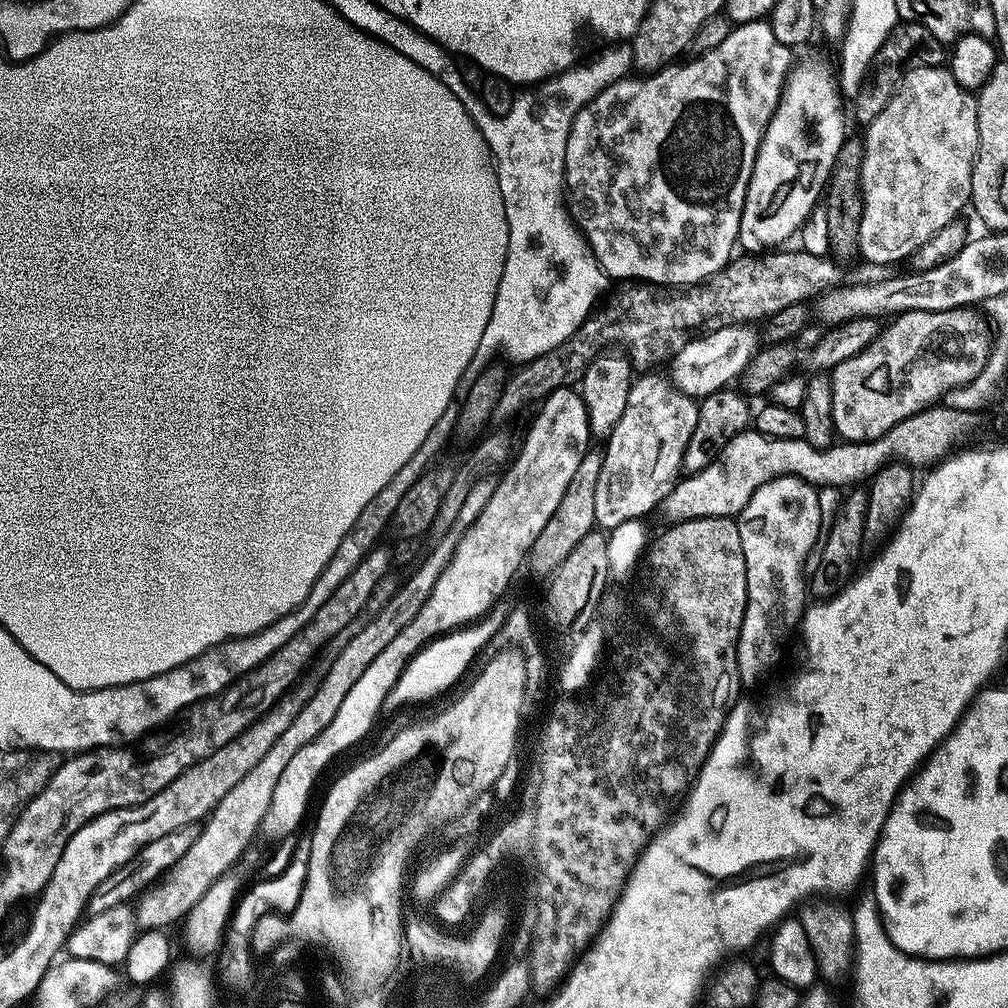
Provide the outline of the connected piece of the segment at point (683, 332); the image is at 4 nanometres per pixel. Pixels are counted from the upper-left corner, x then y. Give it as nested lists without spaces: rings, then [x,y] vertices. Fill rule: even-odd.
[[[788,250],[733,259],[703,284],[689,287],[688,296],[683,296],[680,290],[673,291],[676,292],[673,296],[667,296],[664,293],[667,291],[652,286],[621,287],[624,289],[617,296],[609,295],[608,305],[589,316],[569,340],[562,342],[562,346],[546,350],[546,354],[519,365],[516,372],[509,375],[492,411],[491,423],[504,424],[523,410],[524,403],[543,401],[554,390],[580,382],[588,364],[601,350],[609,347],[607,344],[632,344],[632,368],[652,370],[655,364],[667,365],[696,337],[731,324],[763,321],[788,306],[811,301],[811,296],[819,298],[845,283],[844,272],[836,265],[839,263],[835,259],[827,255],[815,256],[803,250],[784,251]]]

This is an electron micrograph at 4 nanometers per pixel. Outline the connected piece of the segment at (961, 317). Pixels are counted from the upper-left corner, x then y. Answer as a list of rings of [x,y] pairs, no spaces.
[[[955,308],[954,310],[942,310],[941,312],[901,312],[895,317],[892,325],[885,327],[878,337],[866,350],[854,354],[854,358],[846,358],[836,368],[831,369],[832,378],[832,427],[835,435],[841,441],[854,444],[863,444],[866,440],[877,440],[879,436],[885,436],[892,427],[906,418],[916,415],[924,408],[931,408],[945,394],[954,387],[969,384],[979,372],[984,368],[984,363],[988,361],[990,351],[990,336],[988,336],[978,317],[974,316],[968,308]]]

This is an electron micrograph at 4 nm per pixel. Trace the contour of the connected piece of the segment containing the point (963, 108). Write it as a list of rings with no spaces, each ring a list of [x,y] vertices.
[[[913,66],[904,74],[900,87],[878,118],[862,132],[862,194],[864,209],[858,230],[859,255],[872,264],[896,264],[915,257],[916,252],[951,220],[957,219],[972,199],[972,167],[978,154],[978,110],[975,95],[958,86],[947,67]]]

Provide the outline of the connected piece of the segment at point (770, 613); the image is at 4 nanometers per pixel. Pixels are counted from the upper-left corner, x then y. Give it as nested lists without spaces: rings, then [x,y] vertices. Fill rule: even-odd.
[[[797,476],[774,478],[746,502],[736,520],[746,558],[746,610],[736,647],[741,685],[760,680],[780,656],[780,640],[799,625],[806,607],[808,555],[821,539],[818,491]],[[805,572],[805,576],[804,576]]]

